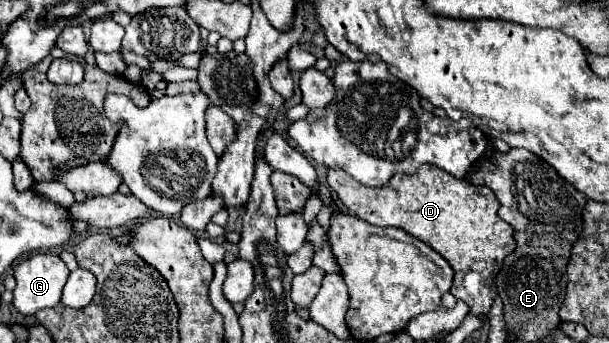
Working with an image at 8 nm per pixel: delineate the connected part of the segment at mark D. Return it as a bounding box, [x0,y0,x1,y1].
[327,165,515,315]

